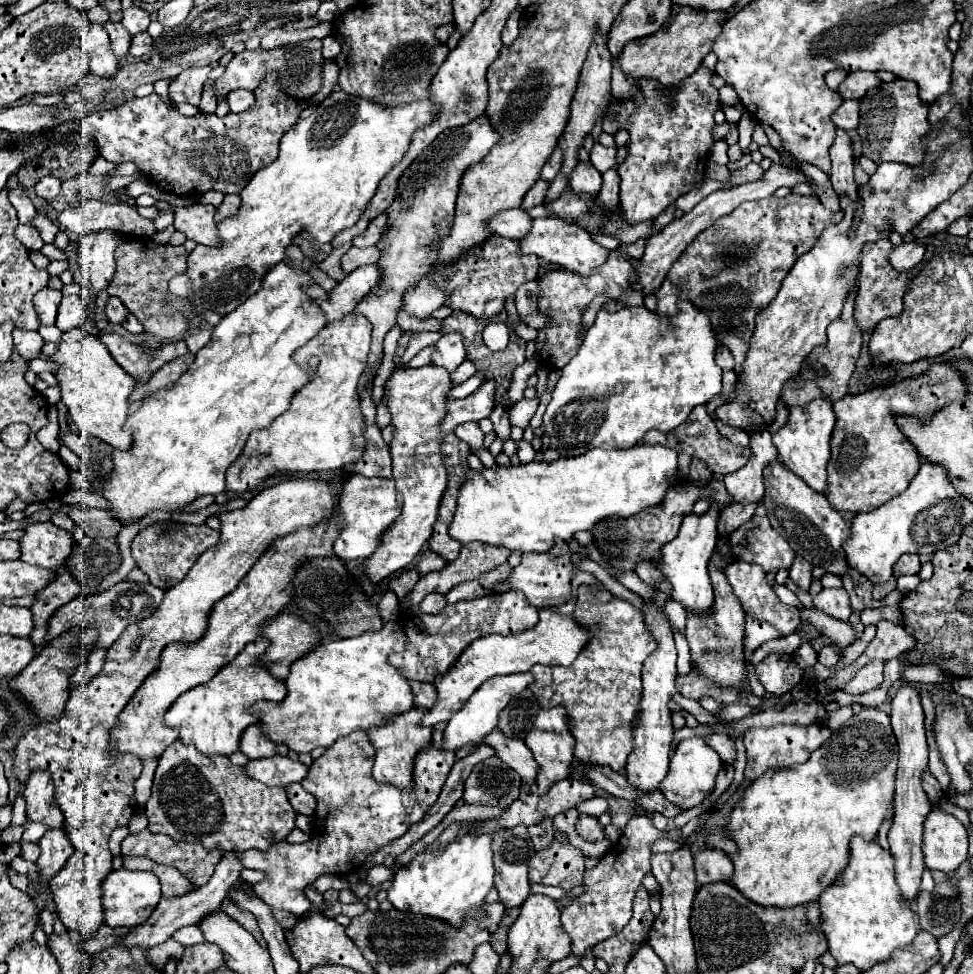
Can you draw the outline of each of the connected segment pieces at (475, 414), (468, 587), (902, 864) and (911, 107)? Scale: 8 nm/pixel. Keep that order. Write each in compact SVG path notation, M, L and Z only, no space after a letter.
M482 383L470 397L458 399L458 401L448 401L444 423L440 423L440 431L452 433L460 423L466 423L466 421L478 423L480 419L490 417L492 409L494 409L492 395L494 395L492 383Z
M468 581L468 583L462 583L458 587L454 587L446 599L448 603L456 603L456 601L462 601L462 599L474 599L474 597L480 597L484 591L482 587L478 587L478 581Z
M910 685L898 689L896 697L892 699L890 717L892 717L894 735L898 739L900 761L898 761L898 773L896 773L894 825L888 833L888 843L890 843L890 853L896 861L896 883L900 887L900 897L904 897L908 905L912 905L912 901L920 891L920 879L924 873L922 823L926 821L926 815L932 811L932 803L928 801L928 795L924 795L924 789L920 787L920 775L924 767L928 767L928 743L926 743L926 731L924 731L924 711L916 689L912 689Z
M894 79L892 83L882 83L876 89L870 89L860 99L860 123L856 127L862 141L862 155L874 163L894 161L910 167L918 167L924 161L926 145L922 137L930 133L928 123L928 105L920 101L918 87L912 81Z

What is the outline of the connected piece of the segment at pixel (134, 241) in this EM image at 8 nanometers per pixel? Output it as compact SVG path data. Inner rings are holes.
M130 237L118 243L116 247L116 273L112 283L108 285L108 295L118 297L124 307L130 311L142 325L145 331L161 339L176 339L184 337L188 331L188 324L194 314L187 299L168 297L168 281L174 275L186 271L186 257L188 251L184 245L158 245L152 239Z

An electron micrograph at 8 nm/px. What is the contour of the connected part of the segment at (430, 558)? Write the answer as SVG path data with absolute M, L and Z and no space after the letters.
M428 549L428 551L424 551L422 559L418 561L418 571L422 575L426 575L426 573L432 573L432 571L440 571L444 565L446 565L446 561L438 553Z

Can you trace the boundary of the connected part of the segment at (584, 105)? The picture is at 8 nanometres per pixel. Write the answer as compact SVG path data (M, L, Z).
M598 33L596 39L592 41L592 47L588 49L588 59L584 61L584 67L582 67L582 73L580 73L580 81L578 81L578 89L576 89L576 95L574 95L574 101L572 101L572 115L570 115L570 121L568 121L568 127L566 127L566 133L562 135L562 147L560 143L556 145L554 153L550 155L550 159L546 161L544 169L542 169L542 179L548 179L552 181L556 177L556 173L562 171L564 173L570 173L576 163L578 163L578 147L582 145L582 139L584 135L588 135L596 123L596 119L602 119L602 111L604 107L608 105L608 97L610 97L610 71L612 71L612 61L610 61L610 55L608 55L608 47L606 47L606 35L604 33Z

